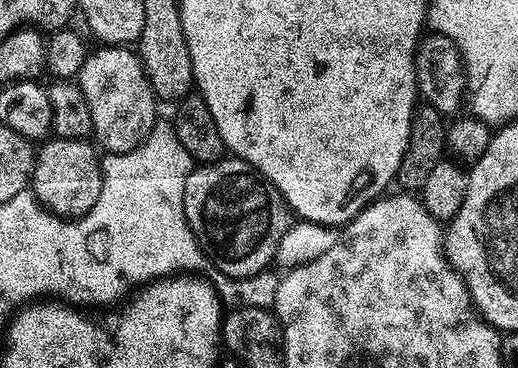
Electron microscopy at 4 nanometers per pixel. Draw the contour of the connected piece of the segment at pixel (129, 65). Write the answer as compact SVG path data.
M106 45L98 49L84 60L77 75L77 83L85 89L88 109L91 110L92 133L98 140L96 143L103 150L105 148L108 155L130 153L142 144L158 123L159 104L140 57L130 47Z

